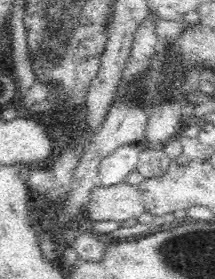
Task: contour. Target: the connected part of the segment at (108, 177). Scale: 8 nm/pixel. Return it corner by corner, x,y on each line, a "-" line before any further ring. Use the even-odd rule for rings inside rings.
121,145
99,165
99,186
112,187
127,181
129,174
137,170
136,159
140,149
134,145

